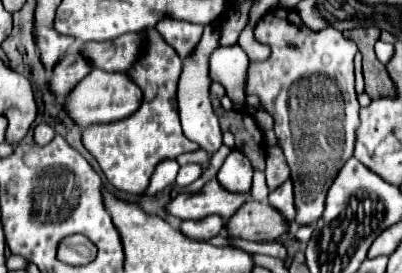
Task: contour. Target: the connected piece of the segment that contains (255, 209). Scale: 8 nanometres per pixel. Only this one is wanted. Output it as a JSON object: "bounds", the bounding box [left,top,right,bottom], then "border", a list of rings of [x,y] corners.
{"bounds":[223,199,289,241],"border":[[[247,199],[223,227],[227,237],[247,241],[275,241],[289,229],[269,203],[259,203],[255,199]]]}

